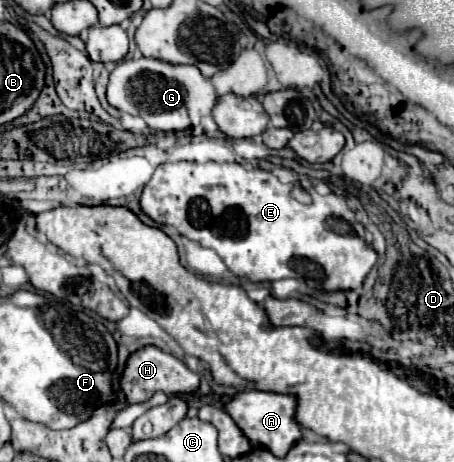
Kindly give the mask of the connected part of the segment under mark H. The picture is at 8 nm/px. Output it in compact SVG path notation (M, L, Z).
M144 346L128 356L118 386L124 392L128 404L142 404L148 402L156 392L164 392L168 396L194 392L200 386L200 376L188 370L188 366L182 360L174 358L172 354L166 354L156 346Z

